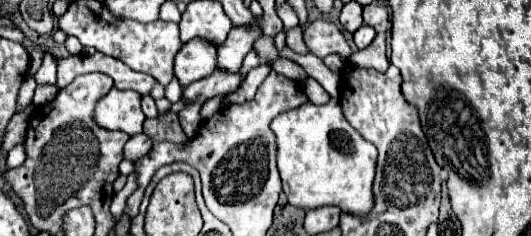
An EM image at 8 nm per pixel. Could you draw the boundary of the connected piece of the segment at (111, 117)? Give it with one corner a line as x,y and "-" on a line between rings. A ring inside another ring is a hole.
111,89
95,105
93,121
109,131
123,131
127,135
141,133
145,121
141,111
141,95
135,91

